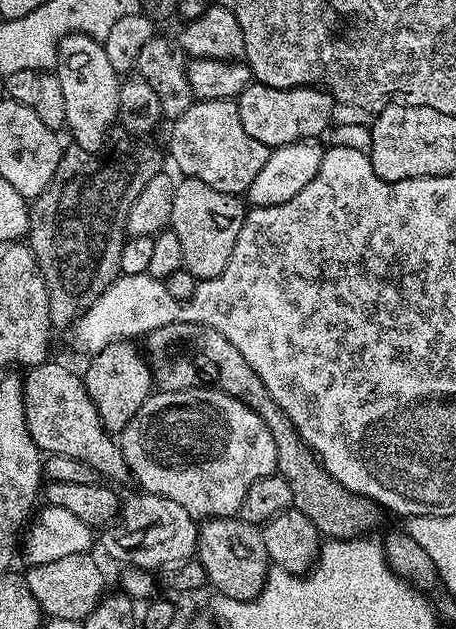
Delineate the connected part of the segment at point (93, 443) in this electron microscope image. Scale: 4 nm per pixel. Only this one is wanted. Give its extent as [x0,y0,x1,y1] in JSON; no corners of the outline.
[22,361,131,485]

